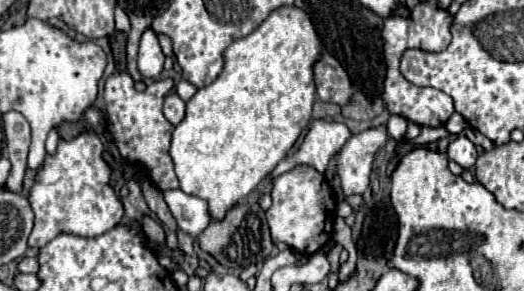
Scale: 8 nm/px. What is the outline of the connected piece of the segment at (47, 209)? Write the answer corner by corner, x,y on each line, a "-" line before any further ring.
82,132
72,140
60,138
56,152
44,158
28,190
28,202
34,212
34,228
28,238
30,248
42,248
60,232
94,238
122,220
124,206
110,186
112,170
102,152
100,138
94,132

